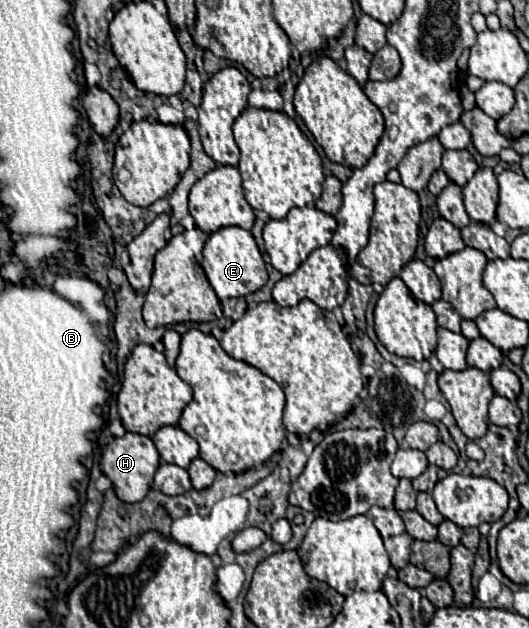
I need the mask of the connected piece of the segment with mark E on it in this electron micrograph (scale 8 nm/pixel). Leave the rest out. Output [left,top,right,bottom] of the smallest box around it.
[201,227,267,299]

